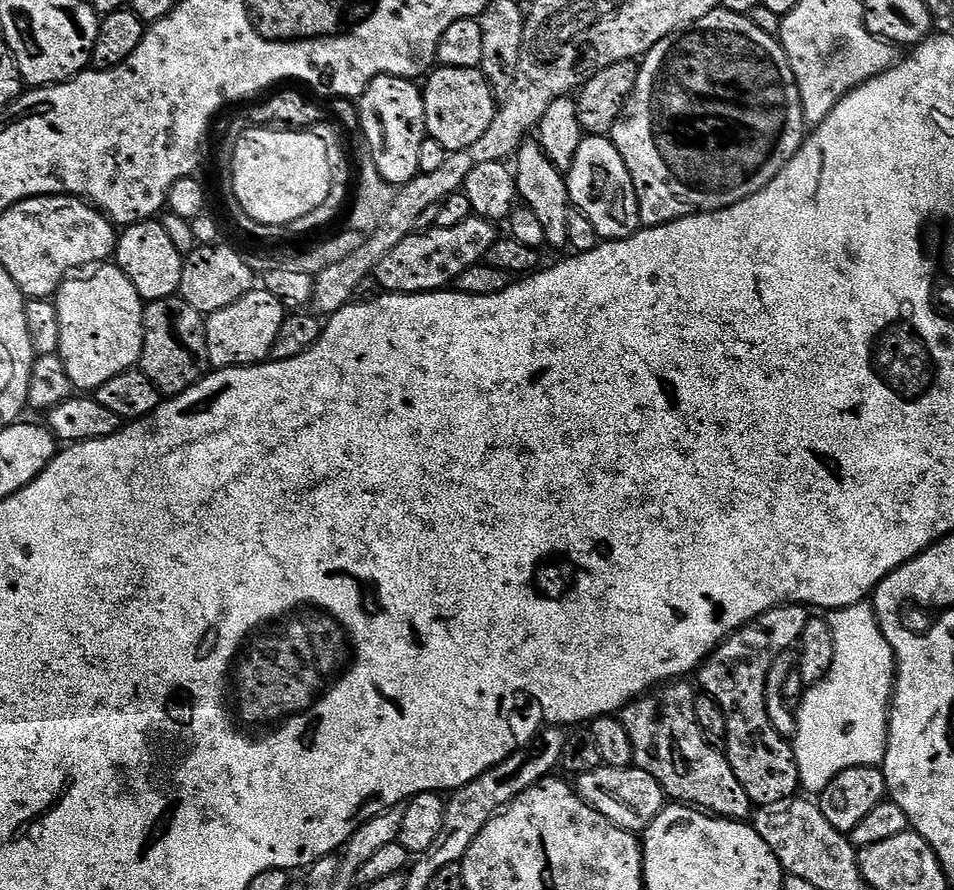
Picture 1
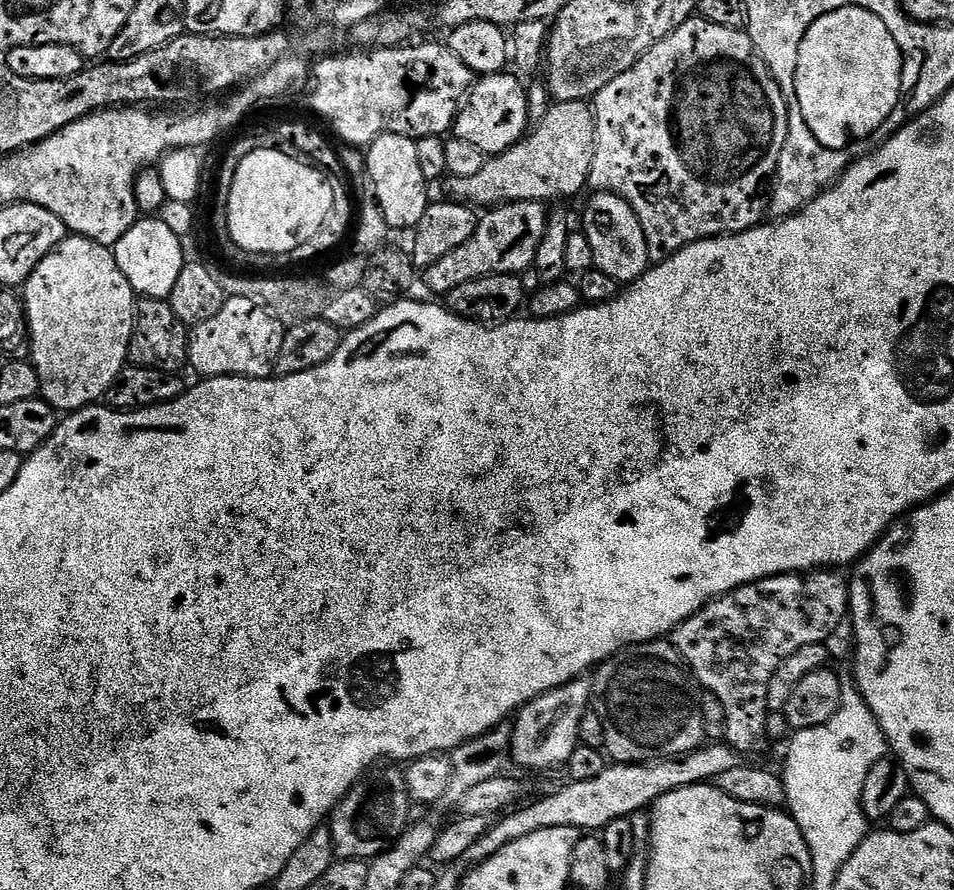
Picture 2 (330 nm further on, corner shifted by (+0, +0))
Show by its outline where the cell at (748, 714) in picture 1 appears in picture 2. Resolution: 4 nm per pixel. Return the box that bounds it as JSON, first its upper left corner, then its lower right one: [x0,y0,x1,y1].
[670,570,850,754]

